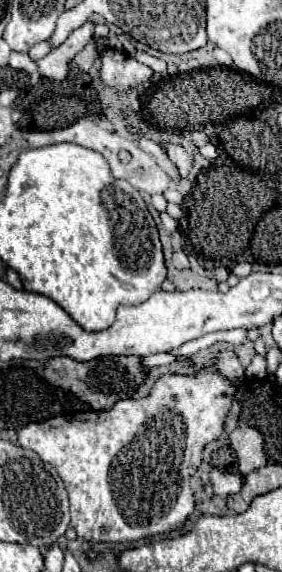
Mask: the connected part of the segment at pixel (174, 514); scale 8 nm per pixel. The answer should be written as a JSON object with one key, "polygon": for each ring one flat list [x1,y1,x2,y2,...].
{"polygon":[[223,351,215,367,203,369,193,377,163,375,151,393,139,401,123,399,109,411,87,411,29,423,19,431,19,443,51,463,63,479,71,503,69,527,73,527,81,539,89,543,125,543,171,533,193,515,195,495,189,483,191,475,201,463,203,445,223,433,223,421,235,395,231,379,241,375,245,375,245,369,237,355]]}

